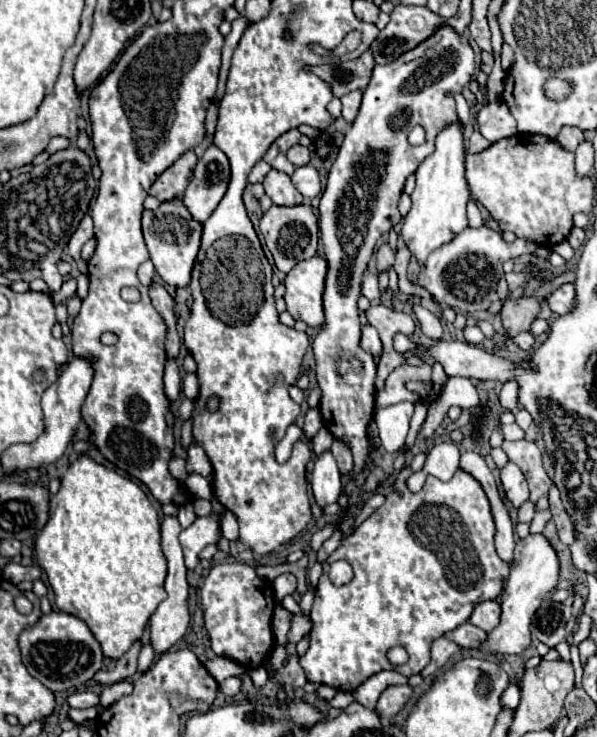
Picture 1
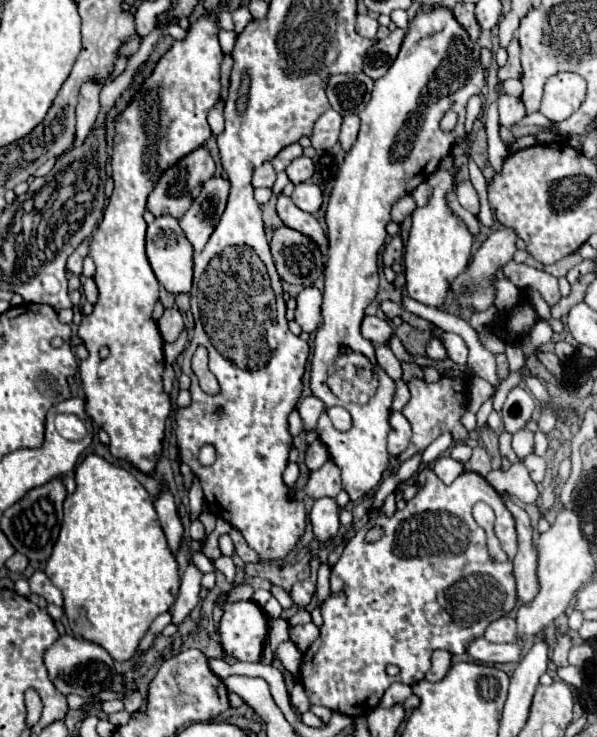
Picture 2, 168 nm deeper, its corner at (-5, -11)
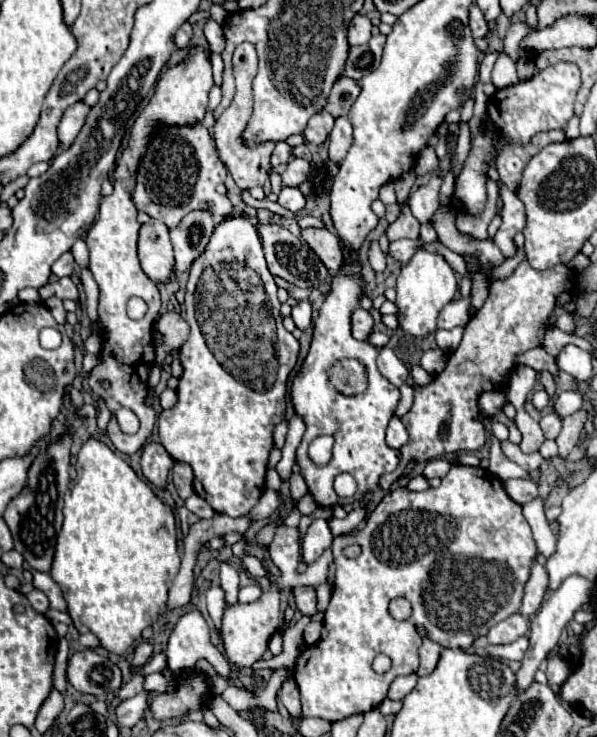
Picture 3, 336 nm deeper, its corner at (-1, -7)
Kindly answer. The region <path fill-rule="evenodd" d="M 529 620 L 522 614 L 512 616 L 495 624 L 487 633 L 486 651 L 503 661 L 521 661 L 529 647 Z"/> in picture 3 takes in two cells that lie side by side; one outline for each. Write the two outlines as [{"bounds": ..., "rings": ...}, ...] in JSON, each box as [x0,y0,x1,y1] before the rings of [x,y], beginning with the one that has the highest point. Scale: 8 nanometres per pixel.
[{"bounds":[486,614,529,645],"rings":[[[512,614],[512,616],[495,624],[487,633],[486,644],[506,645],[518,640],[529,633],[529,620],[525,619],[522,614]]]},{"bounds":[486,635,529,661],"rings":[[[529,635],[522,636],[506,645],[486,644],[486,651],[489,655],[503,659],[503,661],[521,661],[529,647]]]}]

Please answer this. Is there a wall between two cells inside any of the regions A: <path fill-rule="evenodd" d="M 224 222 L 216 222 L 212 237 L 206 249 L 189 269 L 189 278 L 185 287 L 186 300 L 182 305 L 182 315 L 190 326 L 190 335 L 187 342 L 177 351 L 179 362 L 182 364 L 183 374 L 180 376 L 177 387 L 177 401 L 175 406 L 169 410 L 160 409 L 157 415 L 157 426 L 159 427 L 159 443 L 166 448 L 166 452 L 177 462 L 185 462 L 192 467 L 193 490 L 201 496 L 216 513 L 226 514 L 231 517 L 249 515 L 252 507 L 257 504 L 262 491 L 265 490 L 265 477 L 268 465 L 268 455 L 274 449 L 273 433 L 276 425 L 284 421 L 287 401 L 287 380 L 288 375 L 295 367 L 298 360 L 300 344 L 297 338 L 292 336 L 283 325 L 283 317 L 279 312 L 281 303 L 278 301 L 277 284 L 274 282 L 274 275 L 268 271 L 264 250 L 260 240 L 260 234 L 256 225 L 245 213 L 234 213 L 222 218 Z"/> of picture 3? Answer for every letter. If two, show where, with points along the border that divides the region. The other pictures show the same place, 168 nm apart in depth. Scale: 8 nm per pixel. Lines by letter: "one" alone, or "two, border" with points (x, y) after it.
A: one

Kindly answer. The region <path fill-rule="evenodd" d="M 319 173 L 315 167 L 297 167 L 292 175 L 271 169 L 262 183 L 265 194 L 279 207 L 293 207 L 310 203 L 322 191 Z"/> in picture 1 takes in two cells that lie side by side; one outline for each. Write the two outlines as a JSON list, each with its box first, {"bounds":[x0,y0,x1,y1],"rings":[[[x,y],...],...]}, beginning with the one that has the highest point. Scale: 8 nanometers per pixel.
[{"bounds":[290,165,322,203],"rings":[[[303,165],[302,167],[297,167],[295,172],[290,175],[290,179],[295,185],[297,191],[301,193],[302,197],[305,197],[307,203],[322,191],[321,182],[319,178],[319,173],[315,170],[315,167],[308,165]]]},{"bounds":[262,169,307,208],"rings":[[[271,169],[265,176],[262,185],[265,187],[265,194],[273,201],[274,205],[279,207],[288,208],[307,203],[305,197],[302,197],[293,185],[290,175],[286,175],[284,172]]]}]

